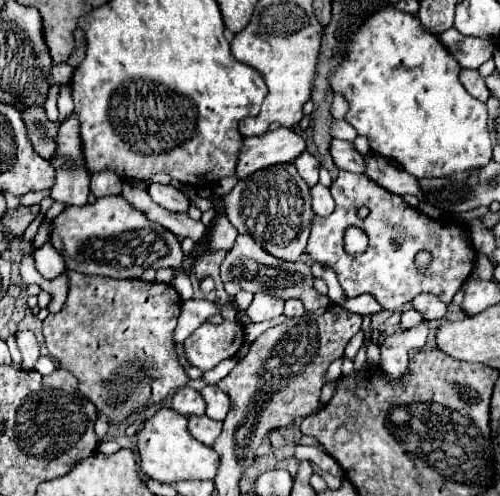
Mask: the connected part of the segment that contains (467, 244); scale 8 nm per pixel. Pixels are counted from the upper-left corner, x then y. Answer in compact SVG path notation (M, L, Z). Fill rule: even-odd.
M340 171L338 179L332 183L332 197L336 201L336 209L332 215L316 217L312 221L310 239L304 253L312 261L322 263L336 273L346 297L368 293L382 305L382 309L398 311L418 293L434 293L448 305L466 277L470 277L476 261L476 251L472 249L470 231L466 235L466 229L458 223L436 221L434 235L434 219L422 215L422 211L410 207L400 195L386 191L366 175L348 171ZM360 205L366 205L370 209L370 215L362 221L360 217L356 217L356 209ZM346 227L360 227L368 235L370 243L364 255L352 257L346 253ZM392 241L396 241L398 247L392 247ZM418 251L428 251L432 255L432 261L426 269L418 269L414 263Z

